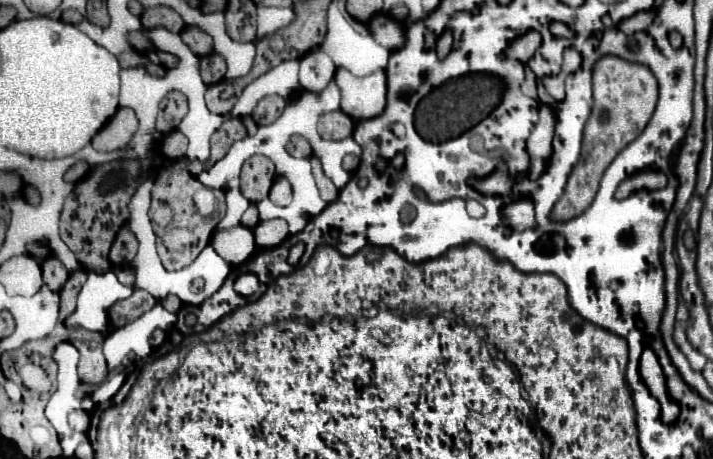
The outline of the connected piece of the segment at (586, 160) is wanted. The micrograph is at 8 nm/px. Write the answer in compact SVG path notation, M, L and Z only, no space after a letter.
M601 56L593 66L593 110L585 124L585 136L583 136L583 158L573 168L571 178L565 186L563 196L553 206L551 218L555 222L571 220L579 214L583 214L599 188L599 180L605 172L605 168L613 162L613 158L629 144L633 142L643 128L647 126L653 110L657 104L657 80L653 72L637 62L627 62L619 56Z

